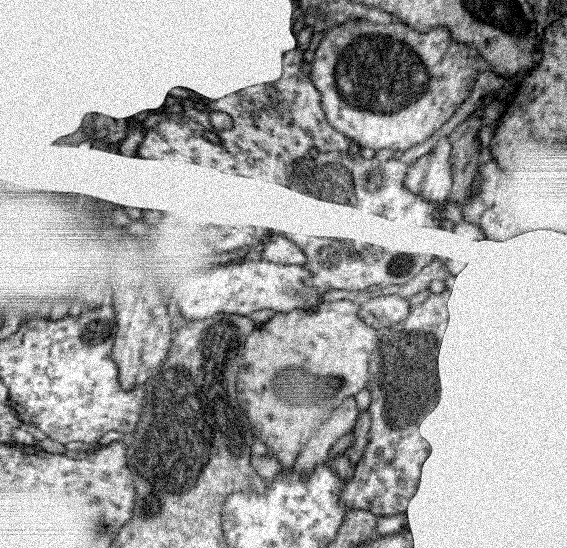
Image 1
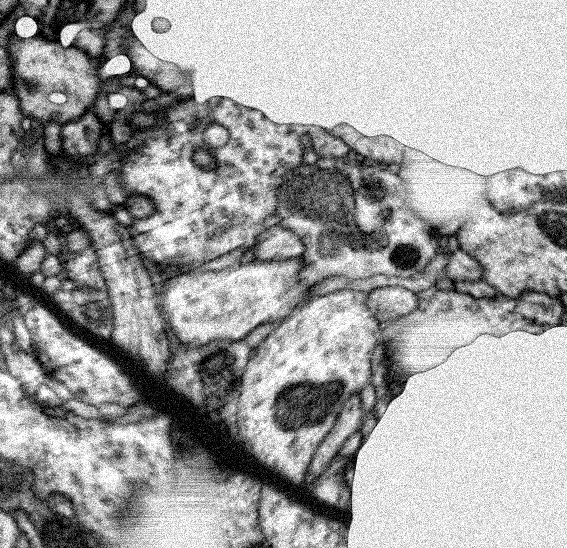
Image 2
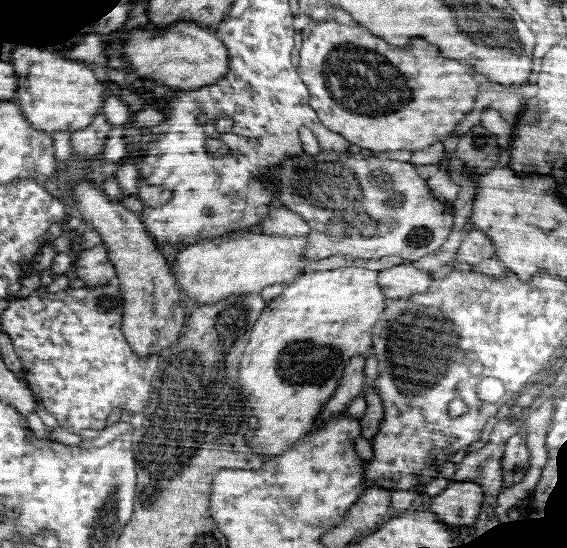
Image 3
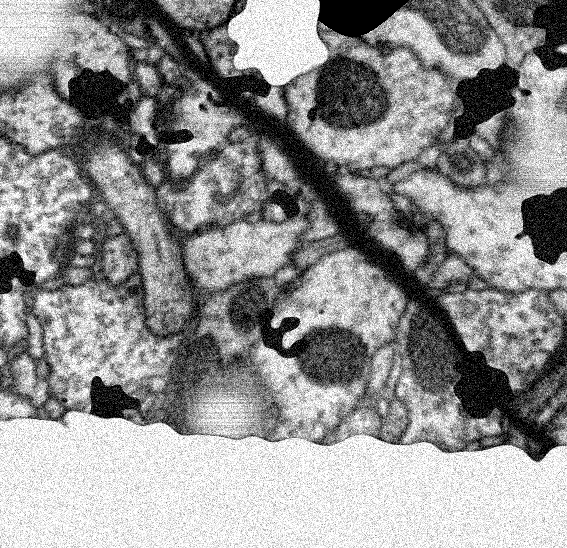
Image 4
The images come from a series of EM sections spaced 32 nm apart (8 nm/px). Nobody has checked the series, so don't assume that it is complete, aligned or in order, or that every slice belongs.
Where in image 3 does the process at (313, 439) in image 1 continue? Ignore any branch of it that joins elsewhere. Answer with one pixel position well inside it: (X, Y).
(350, 387)

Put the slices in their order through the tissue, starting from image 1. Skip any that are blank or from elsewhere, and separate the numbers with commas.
1, 2, 3, 4

